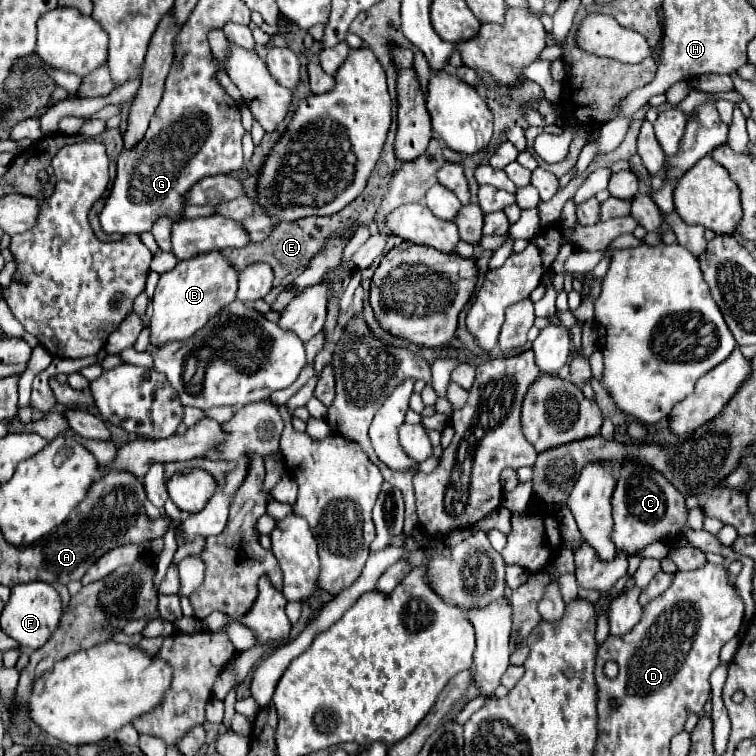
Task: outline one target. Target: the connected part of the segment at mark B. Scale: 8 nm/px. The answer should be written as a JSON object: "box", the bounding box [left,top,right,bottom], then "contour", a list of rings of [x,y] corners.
{"box":[151,253,237,345],"contour":[[[199,253],[197,257],[179,261],[171,271],[163,273],[153,297],[151,343],[163,345],[165,341],[181,341],[193,337],[207,325],[211,315],[217,315],[225,305],[237,299],[237,269],[221,253]]]}

